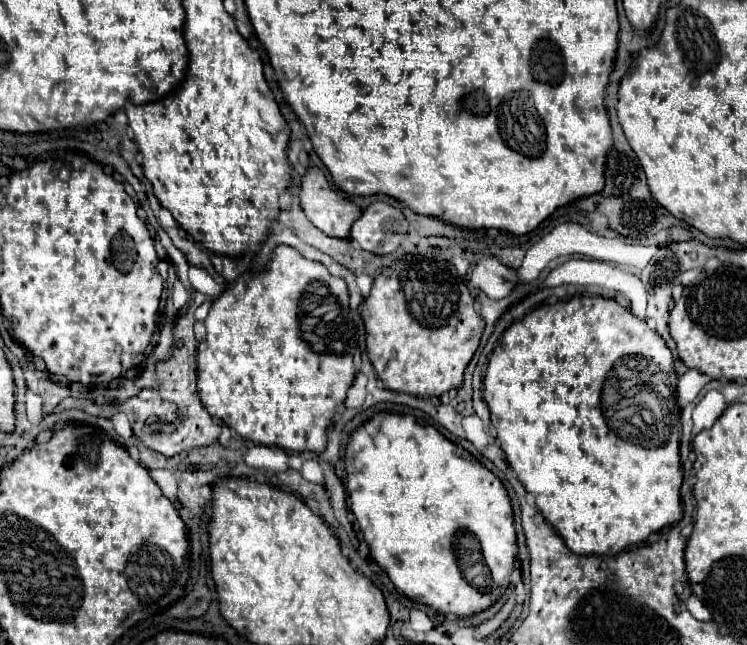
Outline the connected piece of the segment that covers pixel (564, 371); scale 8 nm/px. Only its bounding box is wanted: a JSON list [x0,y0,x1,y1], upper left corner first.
[483,296,683,556]

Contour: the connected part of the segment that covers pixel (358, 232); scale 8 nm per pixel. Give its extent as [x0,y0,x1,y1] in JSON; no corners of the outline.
[351,202,409,256]

